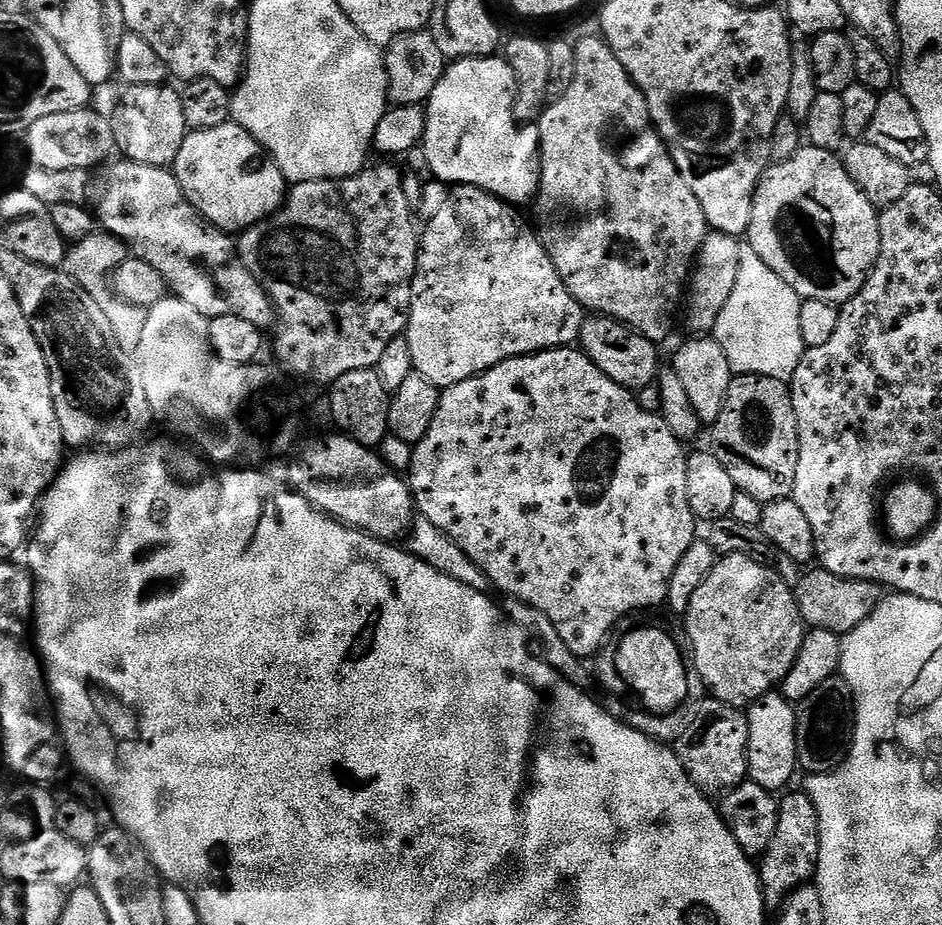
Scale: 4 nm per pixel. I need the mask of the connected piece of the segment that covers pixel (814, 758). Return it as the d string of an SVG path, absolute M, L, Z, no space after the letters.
M833 678L822 682L814 694L810 694L799 705L796 713L796 758L801 769L808 774L823 774L839 768L848 759L852 748L852 735L856 729L856 703L852 700L850 686L843 678Z

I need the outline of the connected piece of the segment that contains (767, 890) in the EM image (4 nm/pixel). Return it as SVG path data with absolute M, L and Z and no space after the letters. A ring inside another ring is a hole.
M791 792L787 793L788 797L780 800L778 830L774 830L774 838L758 864L760 885L764 888L764 902L768 906L783 905L793 890L805 887L816 875L820 849L818 810L807 792Z

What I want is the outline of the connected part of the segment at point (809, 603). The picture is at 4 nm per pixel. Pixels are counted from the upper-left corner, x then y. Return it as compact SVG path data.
M819 566L808 571L801 575L794 591L800 616L809 629L821 628L837 634L849 632L860 625L881 602L881 585L870 580L847 580Z

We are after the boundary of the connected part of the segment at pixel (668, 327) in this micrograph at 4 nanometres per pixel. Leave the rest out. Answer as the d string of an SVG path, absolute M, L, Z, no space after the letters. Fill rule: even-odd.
M599 35L596 36L584 36L579 41L575 41L574 47L576 49L576 61L574 62L574 79L570 82L570 86L566 90L566 94L562 94L562 98L551 101L548 107L545 108L538 121L538 127L540 129L540 191L536 193L534 201L534 209L540 215L540 228L538 224L538 235L540 240L544 244L546 254L550 258L550 262L554 262L554 270L558 270L558 278L562 278L562 282L566 286L566 290L570 290L570 294L580 303L581 308L587 310L592 314L599 314L608 317L610 320L619 320L620 323L628 325L638 334L642 334L648 340L653 340L658 346L663 345L663 340L667 338L672 332L672 327L676 324L676 311L681 311L682 301L686 296L686 285L689 283L693 267L696 262L696 256L700 253L700 247L705 238L709 234L709 226L706 222L706 214L702 214L702 206L698 206L698 198L694 198L694 190L690 190L690 186L686 186L686 178L682 178L682 174L678 170L678 166L672 161L672 155L668 152L668 147L664 145L658 133L656 133L656 127L652 124L650 118L650 110L646 106L646 98L640 93L640 87L638 87L632 79L626 74L626 70L622 66L622 62L618 62L618 58L614 54L614 50L610 50L610 46Z

